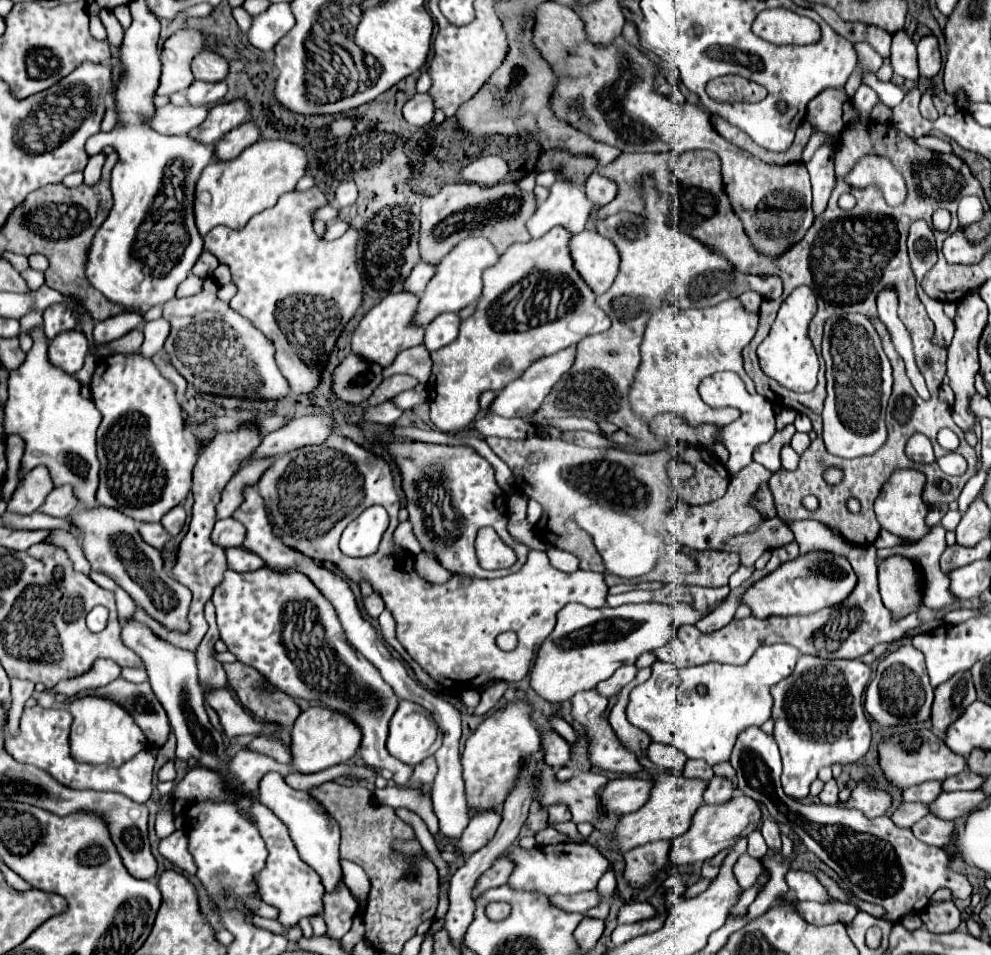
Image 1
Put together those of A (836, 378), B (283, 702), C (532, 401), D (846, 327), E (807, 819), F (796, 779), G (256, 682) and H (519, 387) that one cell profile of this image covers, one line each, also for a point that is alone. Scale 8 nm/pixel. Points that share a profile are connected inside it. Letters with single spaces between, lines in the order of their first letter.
A D
B G
C H
E
F

